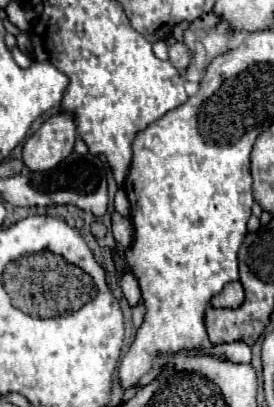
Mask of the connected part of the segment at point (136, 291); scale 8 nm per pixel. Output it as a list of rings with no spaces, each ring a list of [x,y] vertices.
[[[132,272],[122,276],[122,290],[124,290],[124,296],[126,296],[128,304],[134,308],[140,302],[140,286],[138,286],[136,278],[132,276]]]

